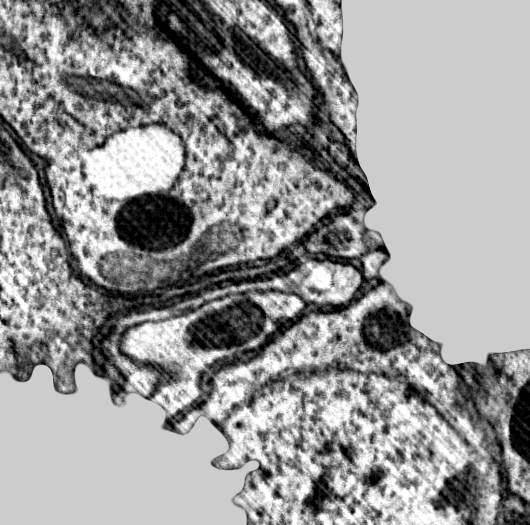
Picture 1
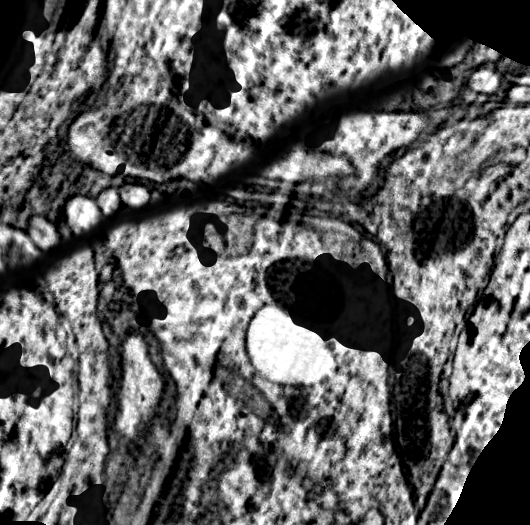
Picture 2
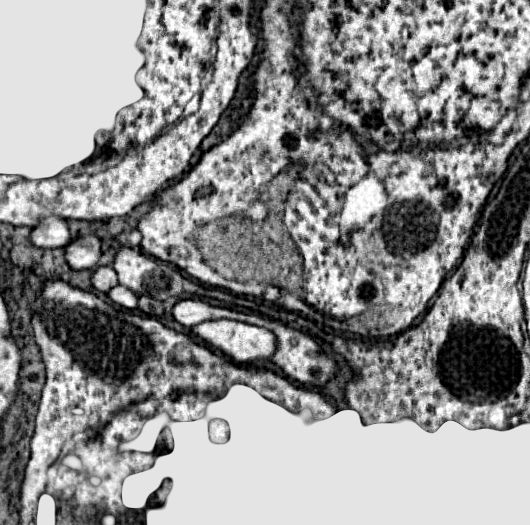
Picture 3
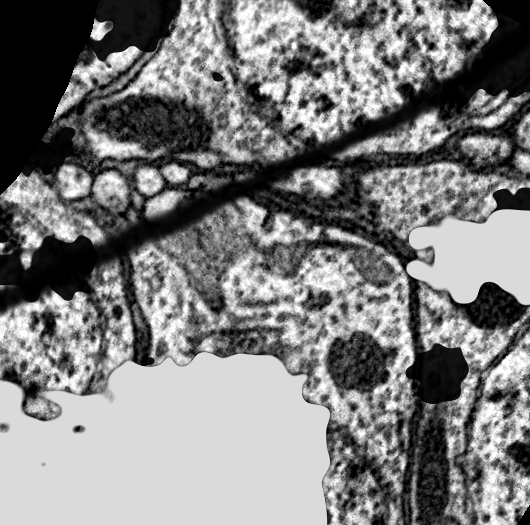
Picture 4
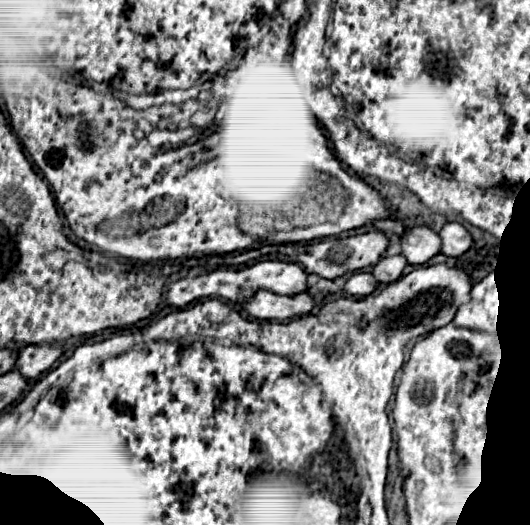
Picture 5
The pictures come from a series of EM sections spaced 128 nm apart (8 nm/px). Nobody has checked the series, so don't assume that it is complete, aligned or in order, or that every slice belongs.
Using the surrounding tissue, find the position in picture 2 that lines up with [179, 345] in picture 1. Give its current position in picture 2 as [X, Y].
[330, 155]

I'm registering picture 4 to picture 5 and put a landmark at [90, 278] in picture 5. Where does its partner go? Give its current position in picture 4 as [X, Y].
[394, 220]

